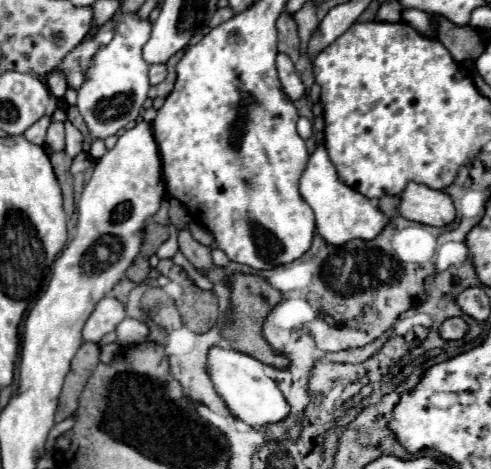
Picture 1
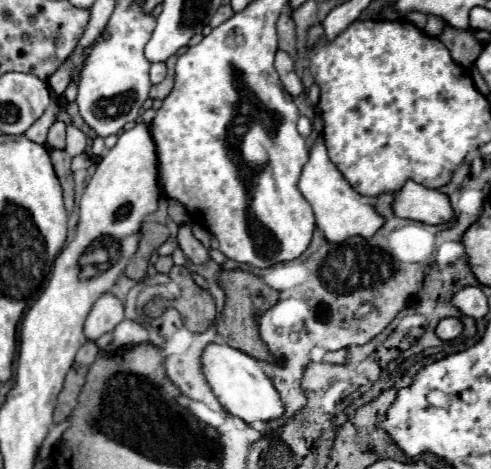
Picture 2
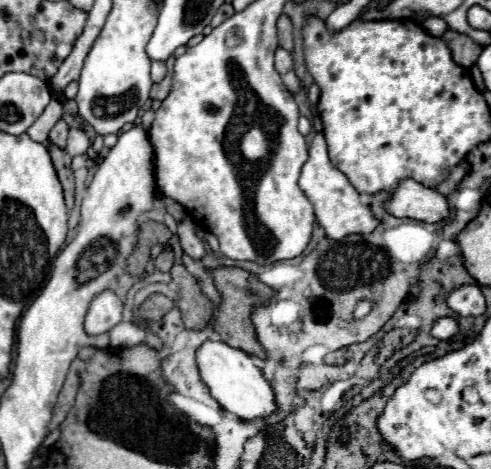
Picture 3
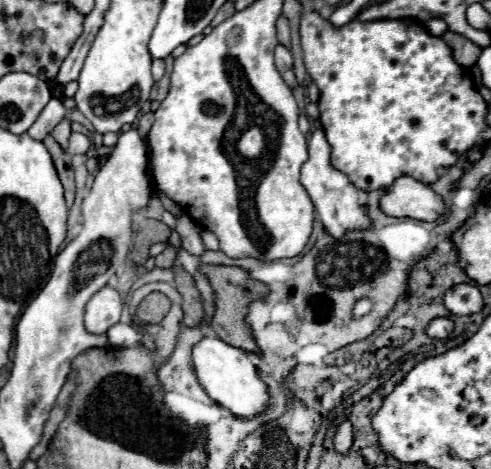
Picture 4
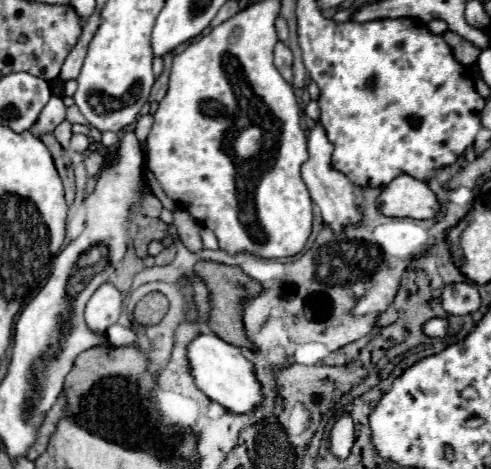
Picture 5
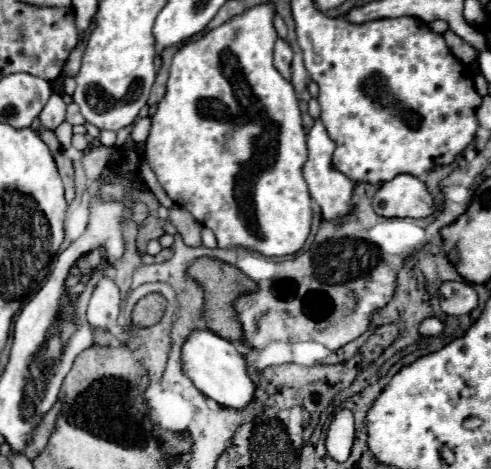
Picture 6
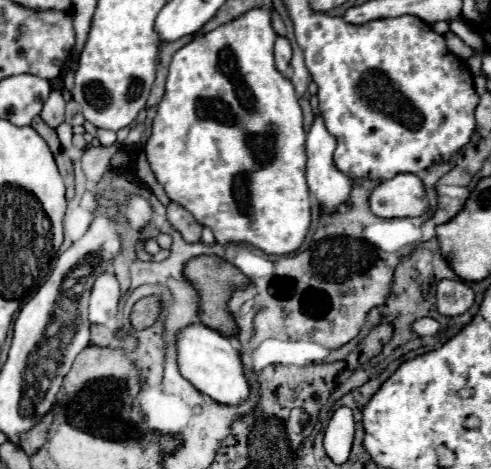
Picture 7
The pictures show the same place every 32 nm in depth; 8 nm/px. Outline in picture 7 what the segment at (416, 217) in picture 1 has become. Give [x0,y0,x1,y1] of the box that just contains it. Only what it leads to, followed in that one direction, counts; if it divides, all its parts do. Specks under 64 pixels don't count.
[368,174,428,218]

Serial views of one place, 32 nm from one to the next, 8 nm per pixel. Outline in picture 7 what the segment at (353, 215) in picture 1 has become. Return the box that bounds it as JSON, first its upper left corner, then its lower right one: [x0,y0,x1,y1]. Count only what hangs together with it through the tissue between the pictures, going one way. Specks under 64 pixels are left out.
[304,116,352,214]

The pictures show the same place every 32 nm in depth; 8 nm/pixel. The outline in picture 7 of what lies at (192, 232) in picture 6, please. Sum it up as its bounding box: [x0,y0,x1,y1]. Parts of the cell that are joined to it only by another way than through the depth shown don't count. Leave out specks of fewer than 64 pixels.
[166,202,202,242]

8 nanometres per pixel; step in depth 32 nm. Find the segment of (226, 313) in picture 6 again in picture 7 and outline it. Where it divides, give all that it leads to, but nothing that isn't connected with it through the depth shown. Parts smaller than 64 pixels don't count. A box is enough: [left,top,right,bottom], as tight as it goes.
[184,254,248,334]

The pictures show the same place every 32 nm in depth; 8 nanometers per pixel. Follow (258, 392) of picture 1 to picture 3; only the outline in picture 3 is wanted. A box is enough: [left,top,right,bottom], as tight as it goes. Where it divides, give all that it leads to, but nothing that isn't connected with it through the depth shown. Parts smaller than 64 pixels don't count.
[196,340,278,420]

